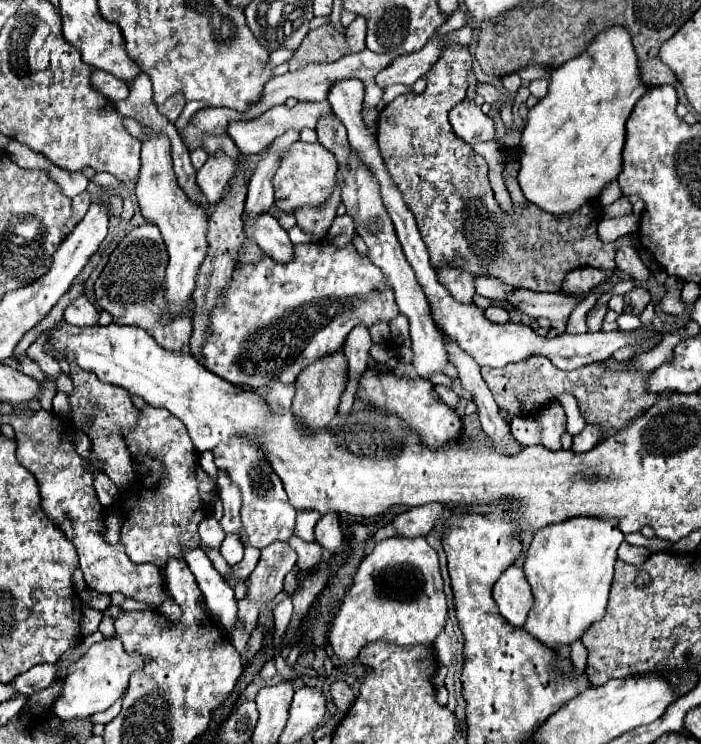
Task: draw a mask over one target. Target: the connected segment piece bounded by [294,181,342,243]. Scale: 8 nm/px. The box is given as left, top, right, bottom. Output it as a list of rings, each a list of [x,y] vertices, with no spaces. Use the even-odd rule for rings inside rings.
[[[342,181],[338,183],[336,193],[332,193],[332,197],[330,197],[328,205],[324,205],[324,209],[296,209],[294,211],[298,227],[304,233],[312,235],[314,243],[320,243],[326,237],[326,233],[336,217],[336,207],[340,205],[340,185],[342,185]]]

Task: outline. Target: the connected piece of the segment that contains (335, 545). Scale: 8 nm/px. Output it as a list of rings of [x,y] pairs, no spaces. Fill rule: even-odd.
[[[338,513],[322,515],[322,519],[316,523],[314,535],[316,535],[316,541],[324,549],[328,549],[332,555],[342,555],[344,553],[346,537],[344,537],[344,531],[338,523]]]

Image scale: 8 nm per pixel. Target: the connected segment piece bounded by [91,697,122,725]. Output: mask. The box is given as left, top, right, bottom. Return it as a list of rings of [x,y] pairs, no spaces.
[[[122,697],[118,699],[111,707],[103,712],[94,714],[91,718],[94,723],[106,725],[112,721],[121,711]]]

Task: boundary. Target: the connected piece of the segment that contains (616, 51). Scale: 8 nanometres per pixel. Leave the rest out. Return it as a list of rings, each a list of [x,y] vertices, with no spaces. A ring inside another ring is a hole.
[[[608,27],[592,39],[584,53],[554,69],[548,95],[530,109],[526,129],[522,131],[518,183],[524,197],[548,213],[560,215],[600,195],[600,191],[620,175],[626,117],[646,91],[648,87],[640,77],[632,37],[624,27]]]

